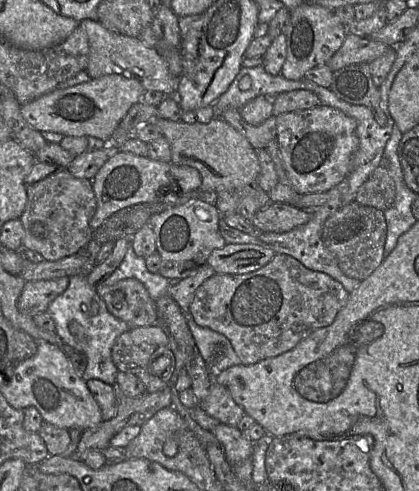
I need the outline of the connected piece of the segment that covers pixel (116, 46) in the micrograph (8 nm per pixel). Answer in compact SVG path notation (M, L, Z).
M83 19L79 25L88 36L89 58L86 72L91 79L114 73L129 75L136 77L145 90L157 90L165 96L176 96L179 78L169 72L168 64L157 48L146 45L138 37L112 32L96 20Z

